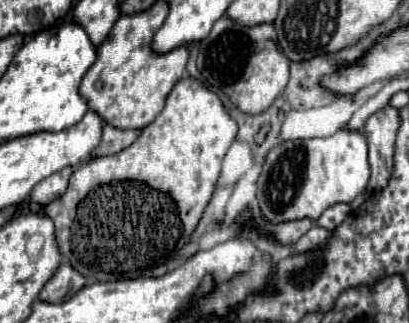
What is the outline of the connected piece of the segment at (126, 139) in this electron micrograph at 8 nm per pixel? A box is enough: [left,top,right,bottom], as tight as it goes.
[95,125,141,155]

